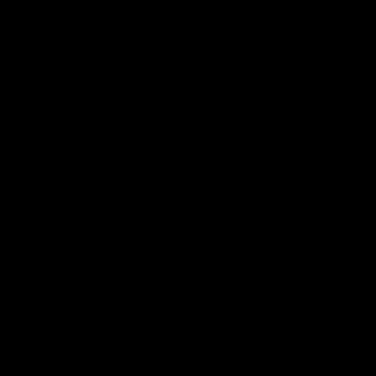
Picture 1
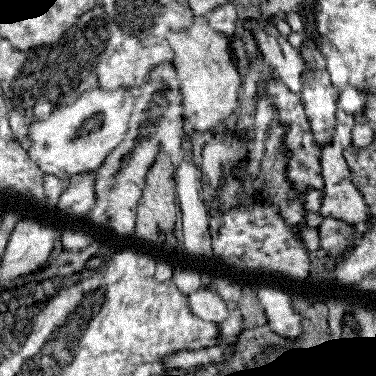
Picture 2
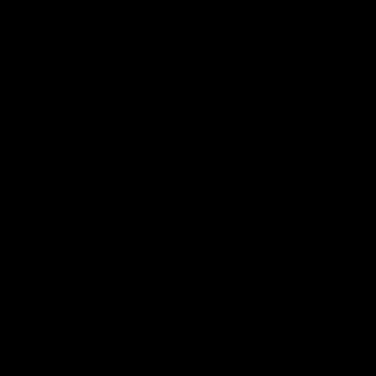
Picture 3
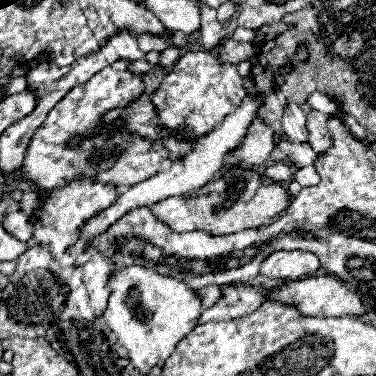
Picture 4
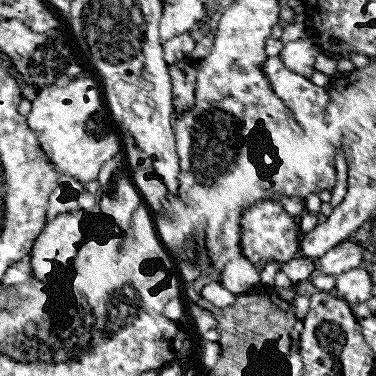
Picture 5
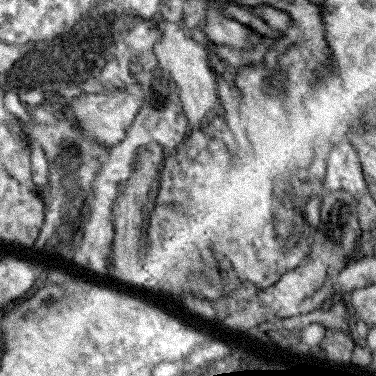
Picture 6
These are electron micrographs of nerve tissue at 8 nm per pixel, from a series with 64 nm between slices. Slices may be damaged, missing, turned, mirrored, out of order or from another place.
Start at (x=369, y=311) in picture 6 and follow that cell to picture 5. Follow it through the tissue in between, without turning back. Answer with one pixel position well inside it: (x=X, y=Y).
(x=355, y=285)

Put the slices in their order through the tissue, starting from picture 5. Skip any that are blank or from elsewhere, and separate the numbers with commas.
5, 4, 2, 6

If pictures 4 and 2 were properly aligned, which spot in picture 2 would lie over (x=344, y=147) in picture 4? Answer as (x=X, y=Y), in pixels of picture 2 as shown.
(x=174, y=331)

